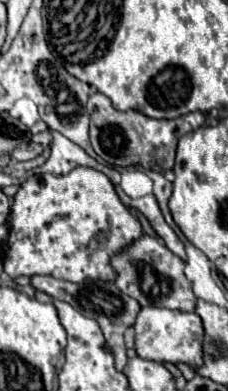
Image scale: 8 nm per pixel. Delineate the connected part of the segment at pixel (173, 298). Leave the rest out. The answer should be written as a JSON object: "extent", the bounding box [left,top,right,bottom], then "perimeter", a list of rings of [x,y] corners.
{"extent":[111,235,195,311],"perimeter":[[[143,235],[139,241],[135,241],[127,251],[115,255],[111,259],[111,265],[119,273],[115,285],[135,301],[139,301],[141,307],[165,307],[173,311],[195,311],[195,297],[191,291],[191,283],[183,273],[185,263],[173,255],[163,241]]]}

